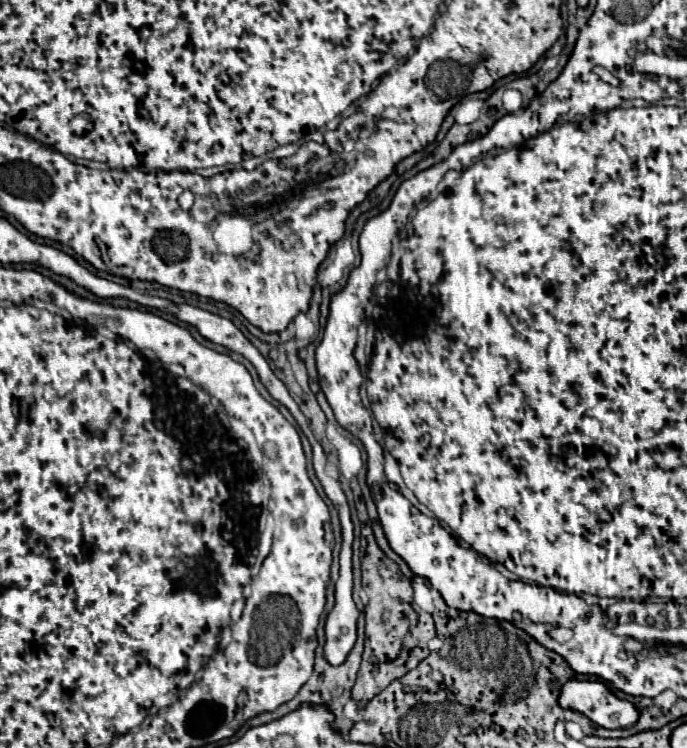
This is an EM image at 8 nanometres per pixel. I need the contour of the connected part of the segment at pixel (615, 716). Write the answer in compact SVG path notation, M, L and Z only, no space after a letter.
M568 680L560 688L558 704L564 710L576 710L602 728L628 728L638 720L638 710L616 698L602 682Z

